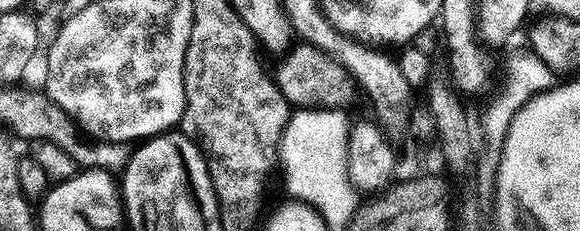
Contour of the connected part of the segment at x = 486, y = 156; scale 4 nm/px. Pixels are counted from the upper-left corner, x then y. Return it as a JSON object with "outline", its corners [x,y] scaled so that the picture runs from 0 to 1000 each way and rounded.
{"outline":[[[912,216],[886,225],[872,260],[872,316],[866,329],[866,372],[859,407],[850,424],[848,450],[831,502],[831,524],[822,524],[821,571],[828,593],[828,654],[821,675],[821,745],[824,727],[824,831],[838,857],[850,853],[852,779],[859,762],[859,723],[866,680],[866,636],[876,580],[876,545],[883,545],[883,511],[890,511],[895,476],[933,398],[957,377],[957,299],[933,260],[924,229]]]}

